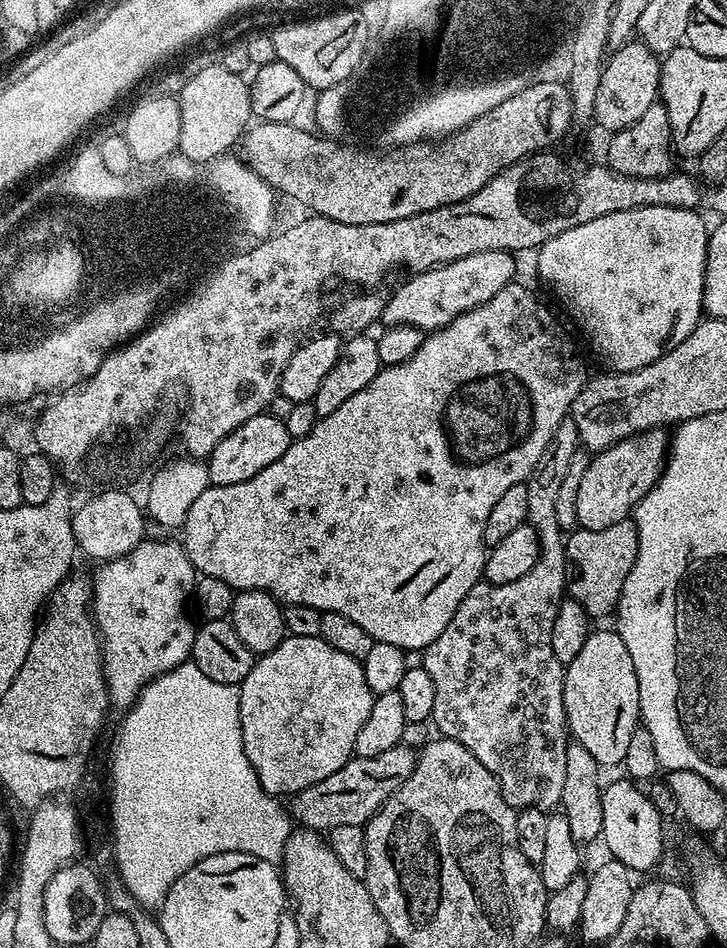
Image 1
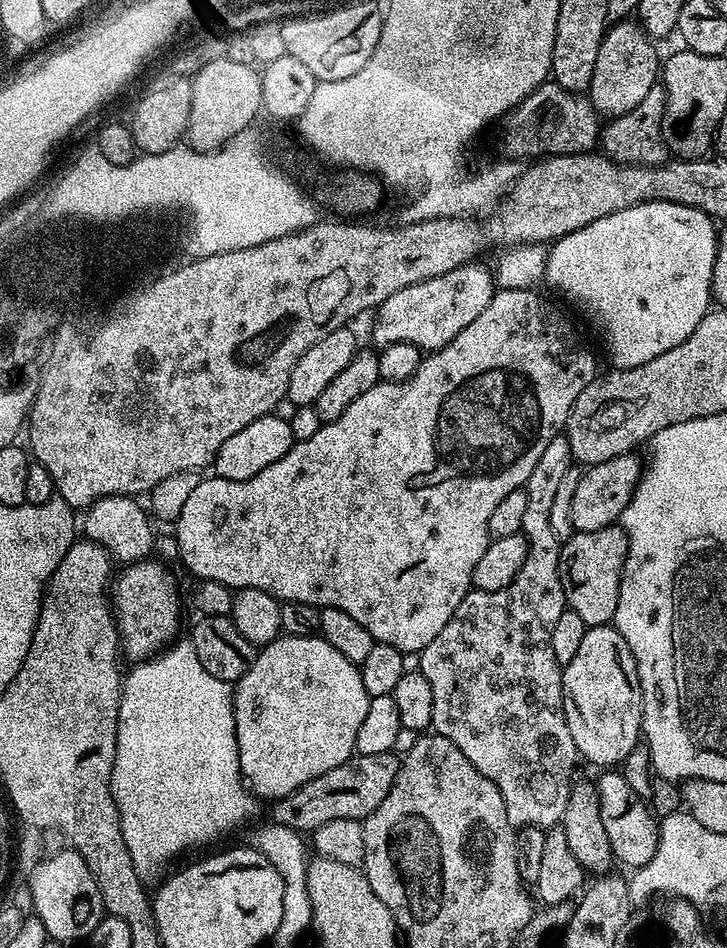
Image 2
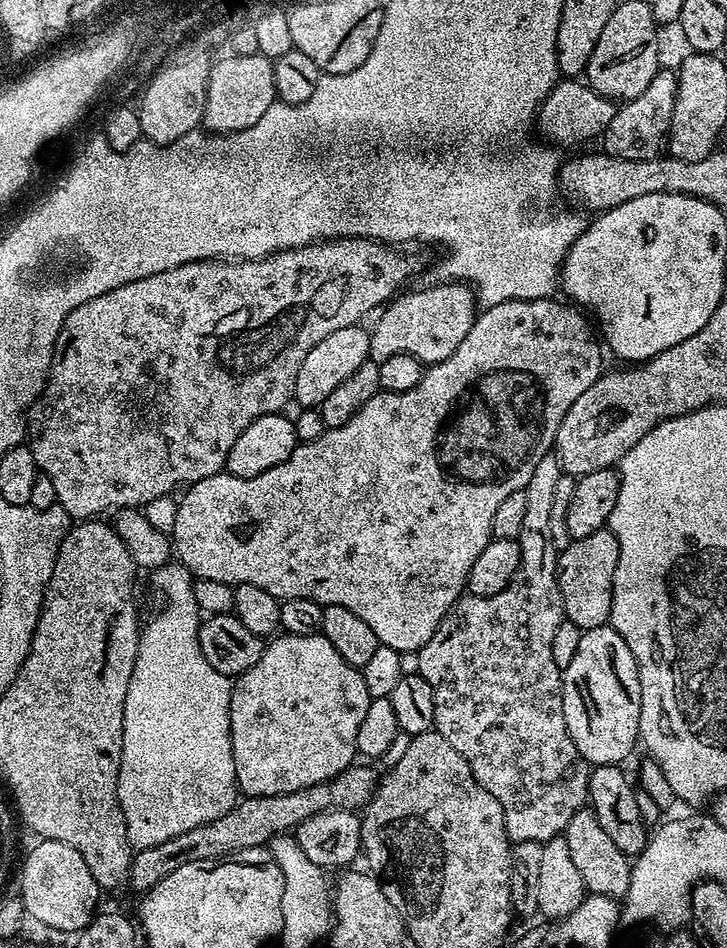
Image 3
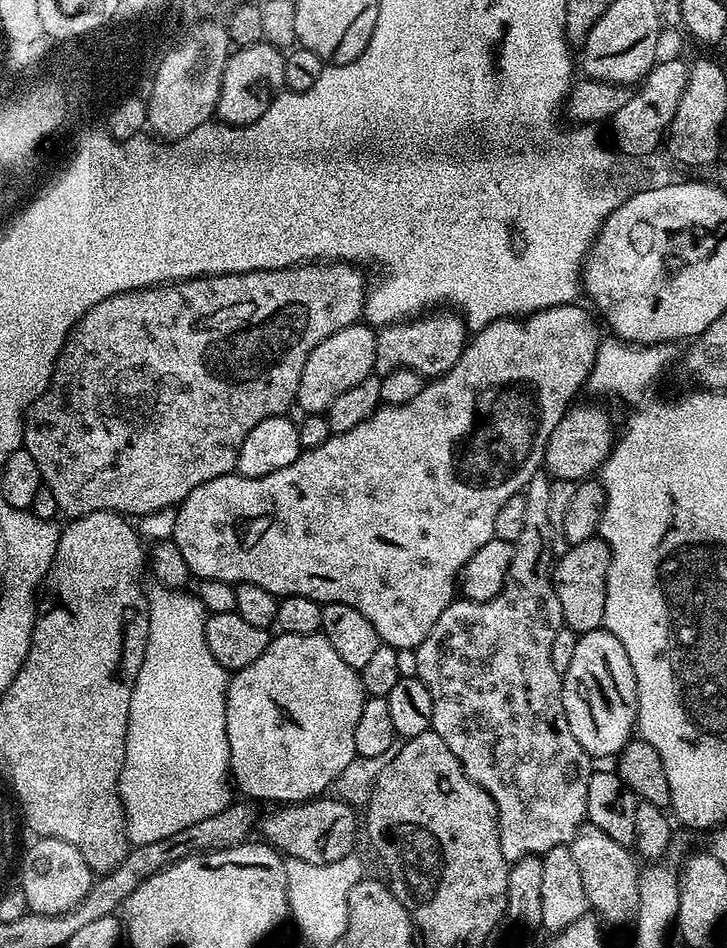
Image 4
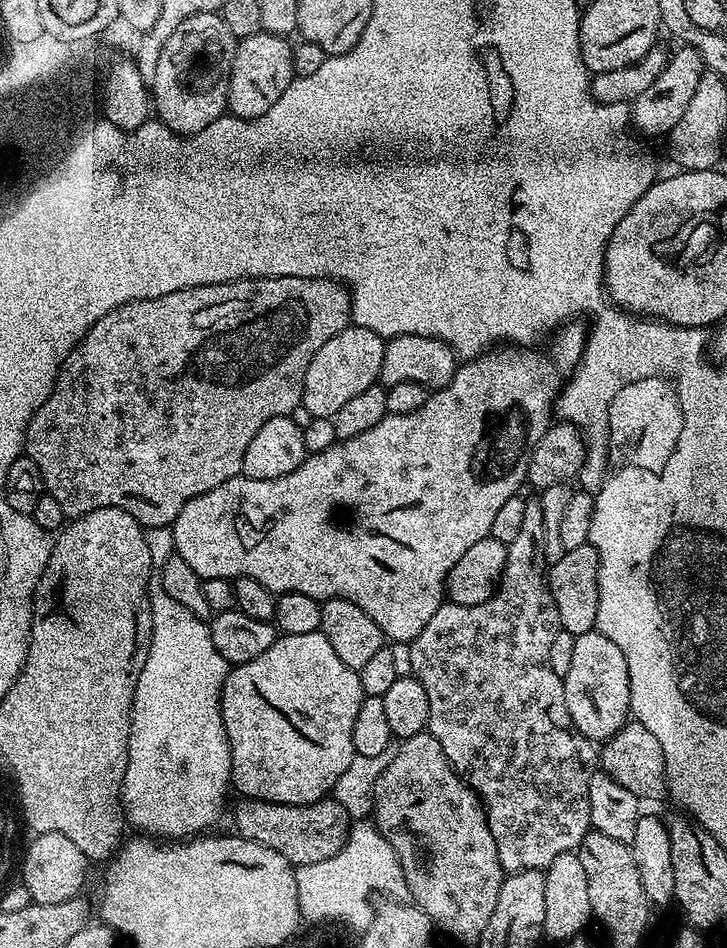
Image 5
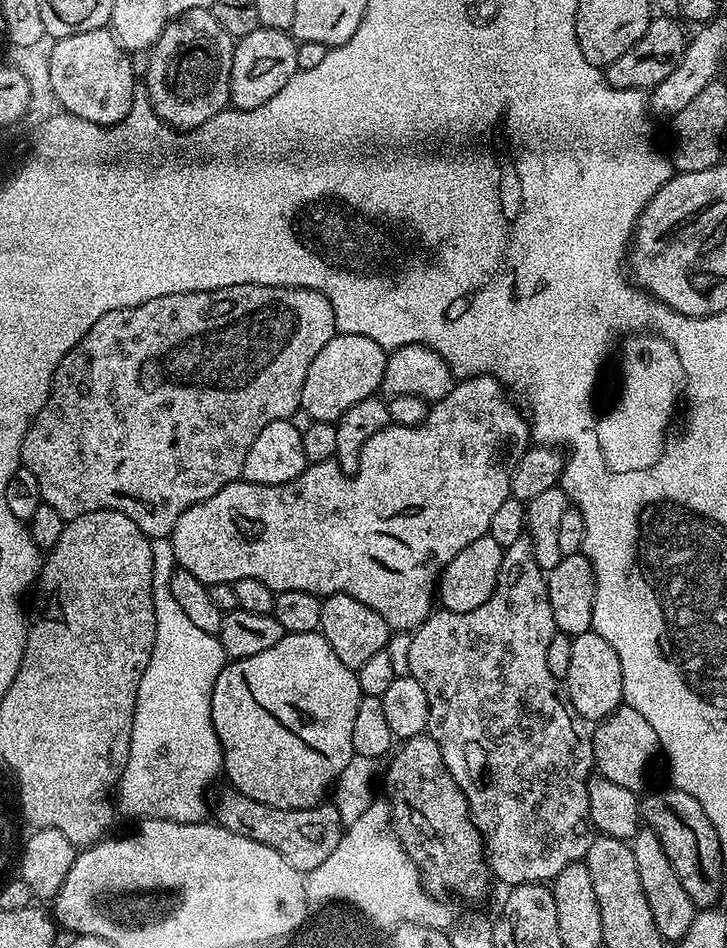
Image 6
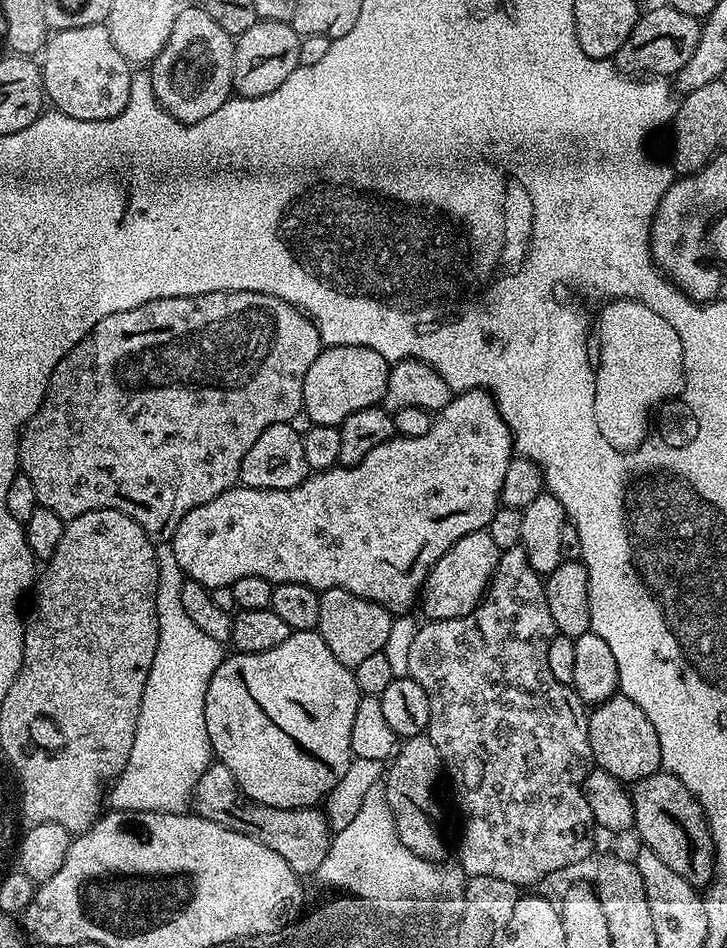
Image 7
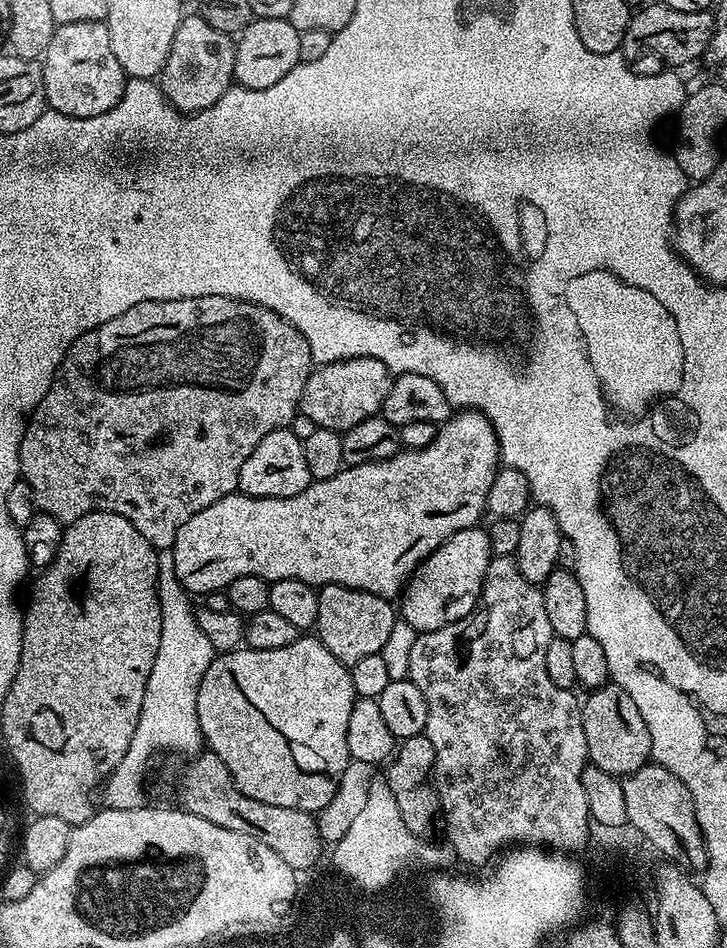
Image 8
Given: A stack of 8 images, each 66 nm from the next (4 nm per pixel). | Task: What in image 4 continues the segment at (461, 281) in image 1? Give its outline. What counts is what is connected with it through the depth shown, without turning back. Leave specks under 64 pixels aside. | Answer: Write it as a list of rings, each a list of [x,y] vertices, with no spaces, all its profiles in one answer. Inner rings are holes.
[[[436,310],[411,322],[385,324],[376,332],[375,375],[382,377],[395,368],[409,368],[425,378],[444,376],[464,352],[464,332],[466,333],[466,325],[463,319],[448,310]]]

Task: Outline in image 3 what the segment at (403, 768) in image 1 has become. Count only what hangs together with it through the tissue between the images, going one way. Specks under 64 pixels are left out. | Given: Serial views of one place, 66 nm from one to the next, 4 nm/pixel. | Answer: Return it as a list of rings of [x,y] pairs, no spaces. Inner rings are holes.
[[[353,766],[326,782],[294,790],[290,794],[249,796],[241,799],[225,816],[214,818],[214,822],[194,826],[194,830],[186,830],[186,834],[178,834],[178,838],[168,838],[158,846],[139,849],[132,857],[130,888],[137,894],[143,894],[158,886],[162,878],[167,878],[169,874],[174,874],[174,870],[179,870],[190,862],[217,860],[238,850],[267,845],[272,837],[291,833],[306,818],[314,818],[314,814],[322,814],[335,808],[363,809],[376,793],[377,783],[378,772],[374,769]]]

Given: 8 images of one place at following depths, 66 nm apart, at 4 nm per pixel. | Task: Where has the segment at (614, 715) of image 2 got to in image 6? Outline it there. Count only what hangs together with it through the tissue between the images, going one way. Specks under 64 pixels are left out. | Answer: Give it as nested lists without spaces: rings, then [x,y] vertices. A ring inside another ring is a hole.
[[[591,631],[572,637],[570,670],[566,681],[566,700],[577,717],[585,716],[591,722],[607,719],[622,704],[622,662],[614,654],[614,646],[598,633]]]

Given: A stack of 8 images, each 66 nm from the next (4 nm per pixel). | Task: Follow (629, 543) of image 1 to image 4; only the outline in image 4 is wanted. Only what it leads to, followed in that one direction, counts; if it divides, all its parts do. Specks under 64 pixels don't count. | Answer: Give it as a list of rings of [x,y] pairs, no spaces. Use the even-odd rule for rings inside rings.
[[[599,535],[591,536],[586,542],[571,545],[552,566],[552,585],[562,606],[564,627],[577,634],[593,632],[604,623],[606,606],[606,574],[610,566],[608,543]]]

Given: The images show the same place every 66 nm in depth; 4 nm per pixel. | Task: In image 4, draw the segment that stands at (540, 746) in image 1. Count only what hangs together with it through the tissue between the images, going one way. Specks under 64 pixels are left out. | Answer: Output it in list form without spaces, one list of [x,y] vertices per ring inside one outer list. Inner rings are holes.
[[[543,471],[535,472],[530,478],[530,482],[524,487],[523,495],[526,498],[526,515],[524,515],[522,534],[518,534],[518,538],[514,541],[514,558],[510,562],[510,570],[506,574],[506,582],[502,586],[502,590],[494,598],[490,598],[486,602],[474,602],[473,600],[465,600],[463,598],[453,599],[452,605],[446,610],[442,610],[442,618],[438,618],[438,622],[434,622],[434,630],[430,630],[430,634],[426,634],[426,638],[420,645],[414,649],[417,656],[417,677],[428,687],[432,695],[432,727],[431,731],[438,734],[438,738],[442,738],[442,742],[446,742],[446,746],[450,746],[450,754],[454,754],[454,758],[458,758],[458,762],[464,768],[464,773],[471,778],[478,786],[482,786],[482,790],[486,790],[492,795],[492,800],[496,803],[496,820],[498,822],[498,830],[500,831],[500,841],[502,842],[502,854],[508,861],[517,860],[518,858],[526,858],[527,856],[543,857],[544,853],[571,845],[576,829],[585,823],[588,815],[588,787],[590,786],[590,778],[594,771],[593,757],[588,755],[586,750],[582,750],[580,743],[574,738],[574,734],[570,734],[570,726],[566,722],[566,714],[562,710],[562,686],[560,685],[562,673],[554,670],[554,666],[550,662],[550,646],[554,646],[554,634],[558,634],[558,630],[564,627],[564,619],[562,618],[562,606],[558,603],[558,594],[554,594],[554,586],[552,585],[552,566],[554,557],[552,555],[552,547],[550,546],[550,490],[552,489],[552,480],[549,479]]]

